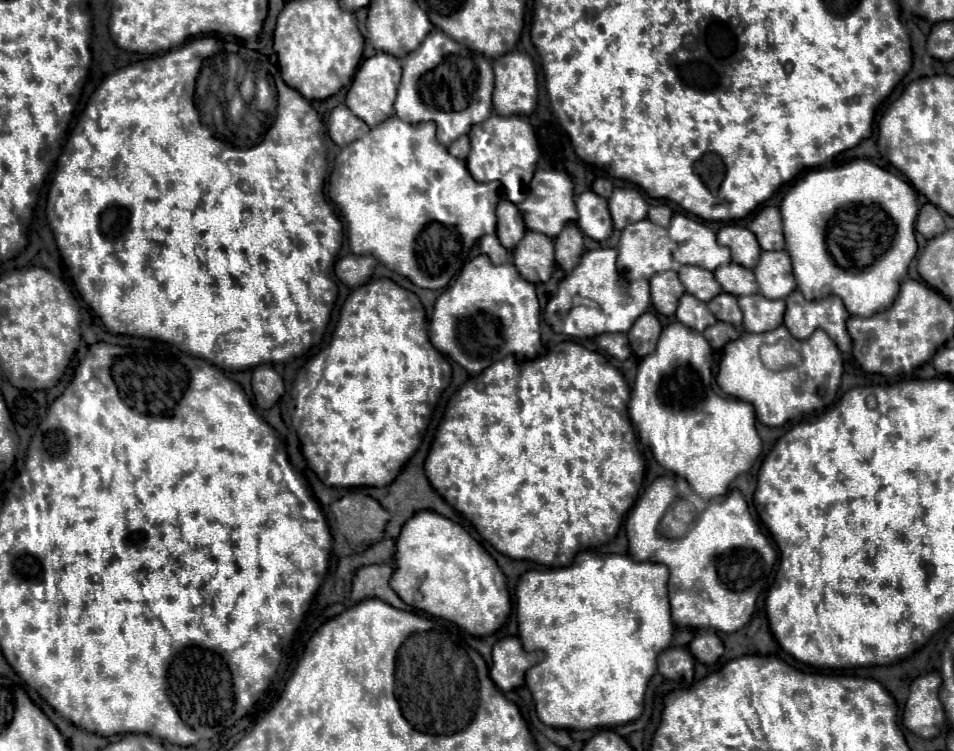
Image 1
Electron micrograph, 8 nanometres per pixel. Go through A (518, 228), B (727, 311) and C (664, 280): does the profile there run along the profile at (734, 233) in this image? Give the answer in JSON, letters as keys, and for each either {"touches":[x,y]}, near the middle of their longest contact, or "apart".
{"A":"apart","B":"apart","C":"apart"}

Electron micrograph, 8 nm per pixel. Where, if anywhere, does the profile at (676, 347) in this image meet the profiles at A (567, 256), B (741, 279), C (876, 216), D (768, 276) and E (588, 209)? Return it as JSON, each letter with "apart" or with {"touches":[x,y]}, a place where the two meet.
{"A":"apart","B":"apart","C":"apart","D":"apart","E":"apart"}

